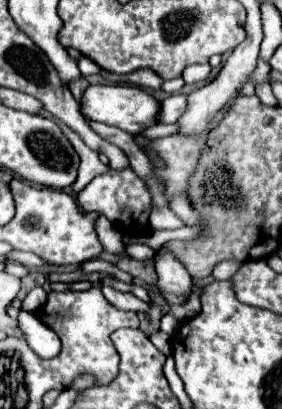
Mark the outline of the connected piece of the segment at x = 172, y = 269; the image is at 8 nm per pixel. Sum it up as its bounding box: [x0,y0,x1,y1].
[154,246,192,294]

